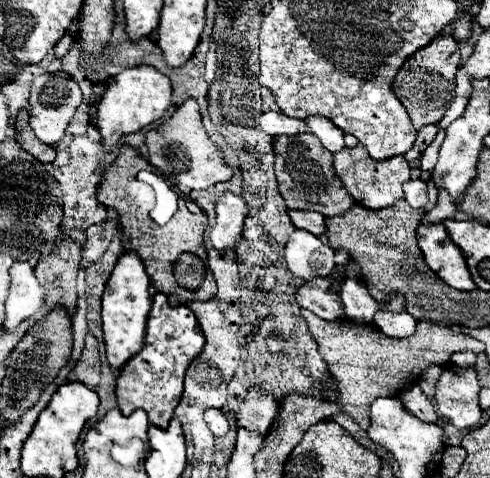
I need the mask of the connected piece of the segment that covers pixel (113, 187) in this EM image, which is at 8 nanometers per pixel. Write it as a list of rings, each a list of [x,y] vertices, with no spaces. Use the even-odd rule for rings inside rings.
[[[122,146],[120,148],[120,156],[116,158],[116,162],[112,166],[108,166],[104,170],[104,180],[98,186],[98,200],[106,206],[106,208],[114,208],[118,212],[120,218],[120,226],[122,226],[122,244],[126,252],[136,252],[144,266],[146,266],[146,274],[150,276],[150,284],[168,296],[168,304],[170,306],[178,306],[178,304],[186,304],[192,300],[210,300],[216,296],[216,286],[212,278],[206,278],[204,284],[200,286],[200,290],[186,290],[180,288],[176,284],[176,278],[172,274],[172,264],[174,260],[182,254],[182,252],[192,252],[198,256],[206,256],[206,248],[202,246],[202,234],[208,226],[206,214],[202,210],[190,210],[190,198],[186,200],[184,194],[178,190],[178,212],[172,216],[174,224],[168,226],[158,226],[152,218],[150,218],[150,210],[155,205],[155,194],[150,186],[142,184],[136,180],[136,174],[141,170],[150,170],[156,172],[155,168],[151,166],[132,146]],[[182,222],[182,224],[180,224]],[[166,228],[174,228],[172,232],[168,230],[166,236]],[[182,228],[182,230],[180,230]]]

